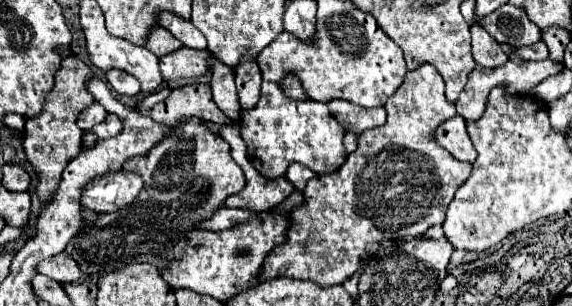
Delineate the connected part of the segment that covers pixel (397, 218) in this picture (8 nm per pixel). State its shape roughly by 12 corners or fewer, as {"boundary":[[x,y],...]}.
{"boundary":[[432,64],[386,122],[304,188],[260,282],[322,288],[368,242],[444,222],[472,164],[430,136],[456,116]]}

